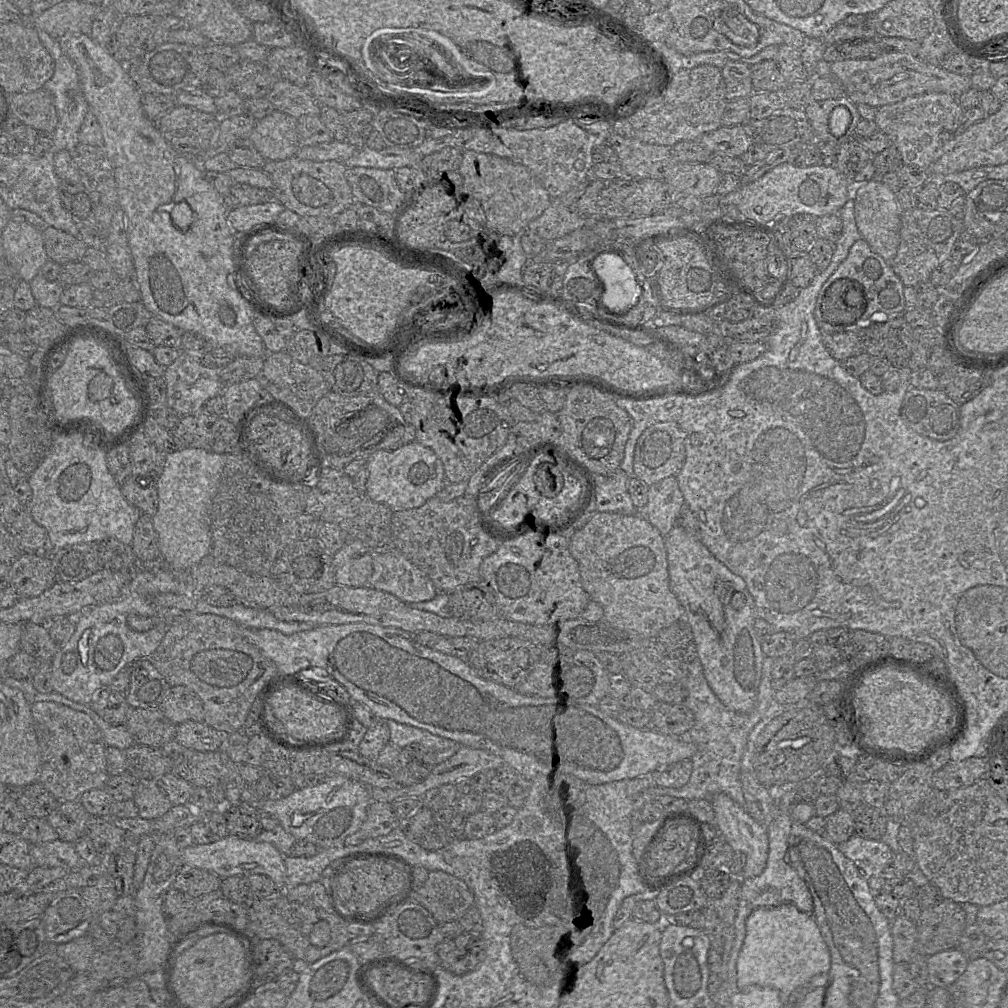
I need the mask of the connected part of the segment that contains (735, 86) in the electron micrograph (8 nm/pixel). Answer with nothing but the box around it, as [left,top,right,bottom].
[721,60,754,101]

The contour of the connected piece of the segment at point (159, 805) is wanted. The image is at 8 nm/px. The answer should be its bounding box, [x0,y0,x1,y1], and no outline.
[132,779,173,819]

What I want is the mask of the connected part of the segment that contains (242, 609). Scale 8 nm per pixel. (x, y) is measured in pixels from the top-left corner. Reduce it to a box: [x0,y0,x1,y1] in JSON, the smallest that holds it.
[195,599,320,635]

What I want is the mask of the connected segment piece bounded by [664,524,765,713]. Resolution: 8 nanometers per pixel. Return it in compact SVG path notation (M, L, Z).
M678 524L664 536L664 542L670 589L685 610L704 676L725 706L748 713L758 700L765 655L754 630L758 616L746 582Z

